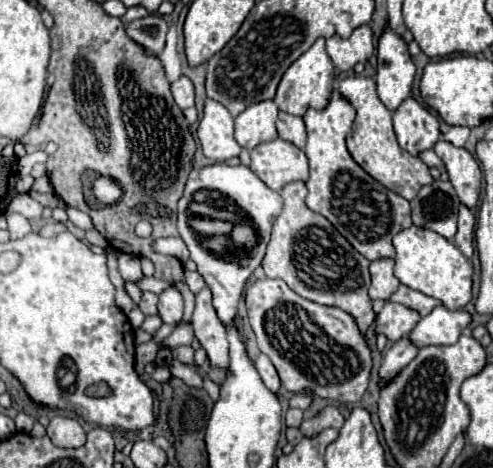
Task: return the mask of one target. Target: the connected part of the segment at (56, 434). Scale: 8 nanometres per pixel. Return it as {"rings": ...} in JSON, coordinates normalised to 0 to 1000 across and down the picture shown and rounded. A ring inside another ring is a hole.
{"rings":[[[110,889],[93,915],[97,936],[122,957],[162,957],[174,944],[174,923],[158,897]]]}

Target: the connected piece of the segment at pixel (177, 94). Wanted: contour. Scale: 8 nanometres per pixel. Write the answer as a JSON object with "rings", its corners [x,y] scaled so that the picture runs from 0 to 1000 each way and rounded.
{"rings":[[[369,162],[369,167],[361,167],[357,175],[349,175],[349,205],[353,205],[357,222],[361,222],[369,235],[394,226],[398,197],[394,197],[389,171],[377,167],[377,162]]]}

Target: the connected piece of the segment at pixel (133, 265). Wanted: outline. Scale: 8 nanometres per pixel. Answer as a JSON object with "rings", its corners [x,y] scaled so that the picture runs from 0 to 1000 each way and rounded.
{"rings":[[[247,543],[239,551],[239,577],[256,603],[278,605],[292,594],[292,585],[284,577],[284,551],[268,547],[268,543]]]}

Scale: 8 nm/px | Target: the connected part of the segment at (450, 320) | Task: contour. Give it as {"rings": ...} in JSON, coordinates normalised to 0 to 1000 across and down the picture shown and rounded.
{"rings":[[[884,654],[868,675],[860,675],[828,726],[848,744],[860,739],[913,739],[925,735],[941,701],[953,692],[953,671],[941,662],[909,662],[905,654]]]}

